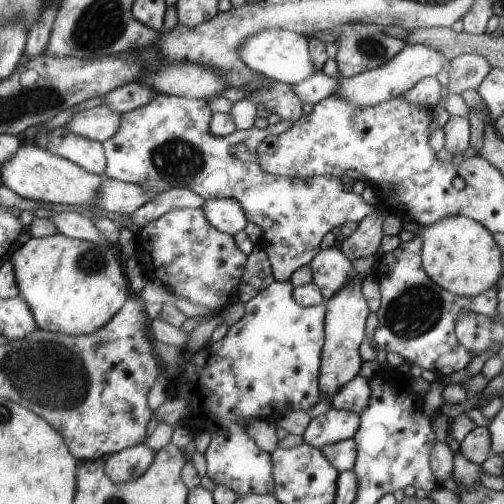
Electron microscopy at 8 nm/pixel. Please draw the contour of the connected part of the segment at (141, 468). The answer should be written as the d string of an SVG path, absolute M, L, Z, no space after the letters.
M145 442L136 444L136 446L126 447L114 454L103 463L112 482L122 483L135 481L140 478L155 461L156 450L146 446Z

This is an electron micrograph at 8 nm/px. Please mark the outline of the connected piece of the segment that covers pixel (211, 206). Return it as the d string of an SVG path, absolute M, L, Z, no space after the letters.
M234 198L208 199L201 208L216 230L234 236L248 225L246 212Z

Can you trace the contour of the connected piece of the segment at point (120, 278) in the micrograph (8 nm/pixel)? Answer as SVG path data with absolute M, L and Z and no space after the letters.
M56 233L46 238L30 237L10 256L14 266L16 284L21 297L31 307L35 320L42 330L78 336L92 334L106 326L120 312L128 300L128 282L116 254L108 246L70 238Z

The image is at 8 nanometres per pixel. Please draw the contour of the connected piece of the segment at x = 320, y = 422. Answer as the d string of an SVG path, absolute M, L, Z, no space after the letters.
M330 408L313 418L303 434L303 442L324 448L341 440L354 438L359 432L360 415L342 409Z

